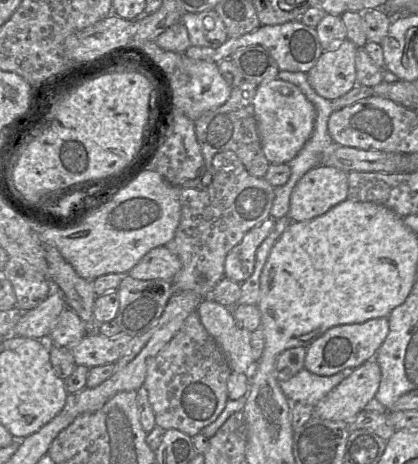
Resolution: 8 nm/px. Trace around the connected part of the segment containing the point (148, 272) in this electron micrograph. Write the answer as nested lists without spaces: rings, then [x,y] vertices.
[[[159,246],[149,251],[128,275],[138,280],[160,279],[171,283],[181,267],[182,263],[175,254],[165,246]]]

